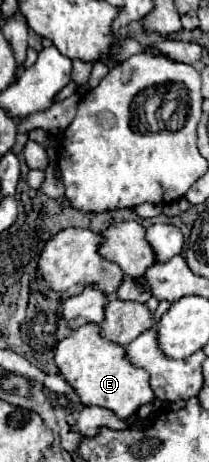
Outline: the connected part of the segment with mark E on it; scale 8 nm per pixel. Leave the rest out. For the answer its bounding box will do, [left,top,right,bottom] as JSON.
[55,324,155,418]

